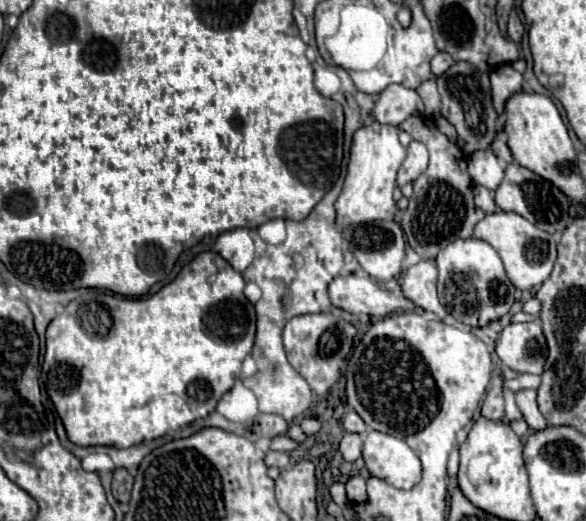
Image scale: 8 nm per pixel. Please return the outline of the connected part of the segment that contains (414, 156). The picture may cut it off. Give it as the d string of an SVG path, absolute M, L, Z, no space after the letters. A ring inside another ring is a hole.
M410 141L406 149L406 159L398 171L398 187L420 177L426 171L426 165L428 165L428 149L420 141Z

